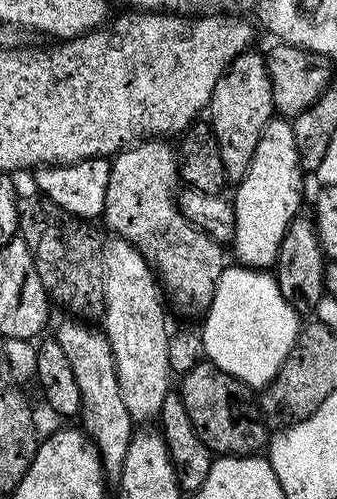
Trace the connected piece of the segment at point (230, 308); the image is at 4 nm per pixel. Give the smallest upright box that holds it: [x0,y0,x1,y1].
[199,263,303,391]

